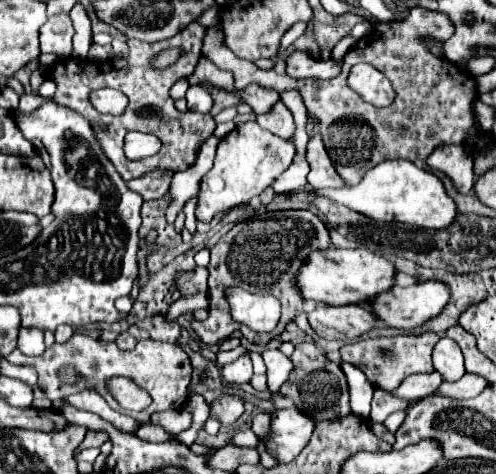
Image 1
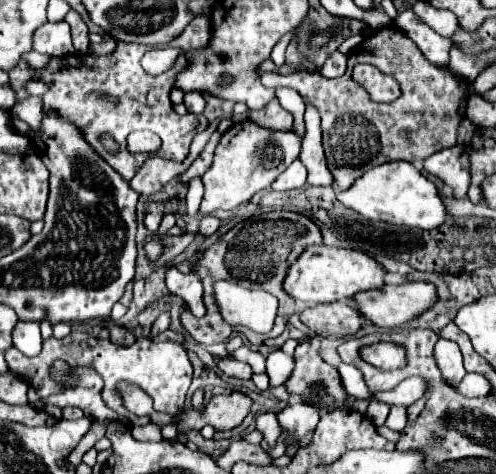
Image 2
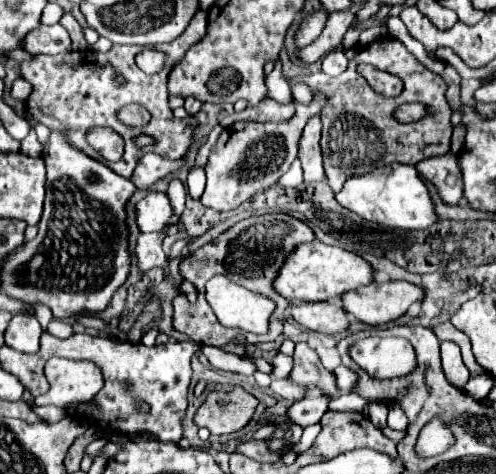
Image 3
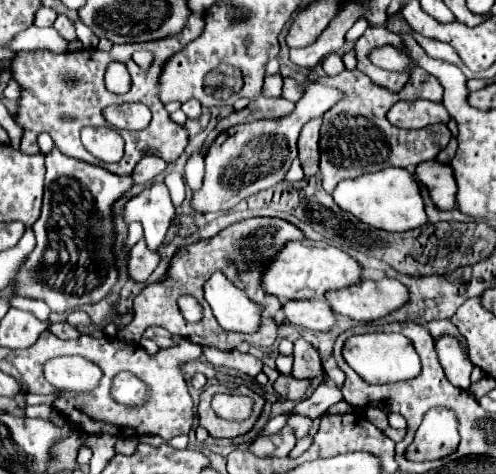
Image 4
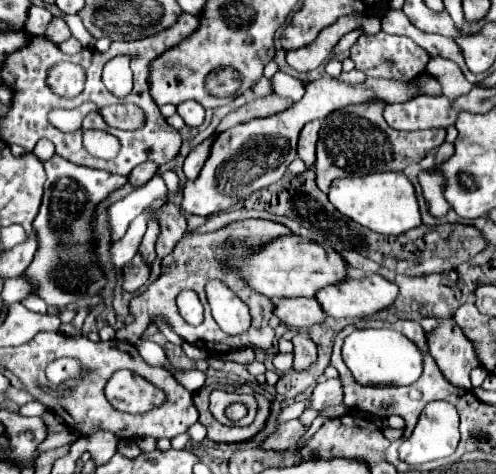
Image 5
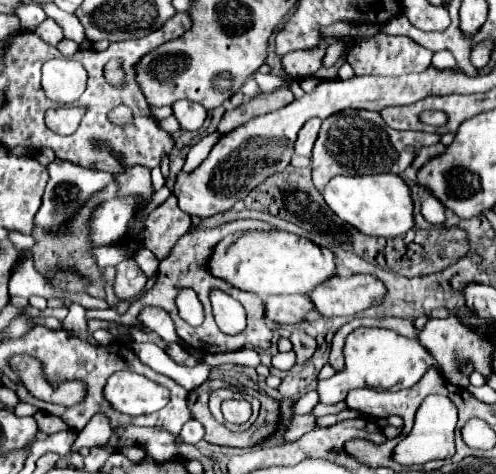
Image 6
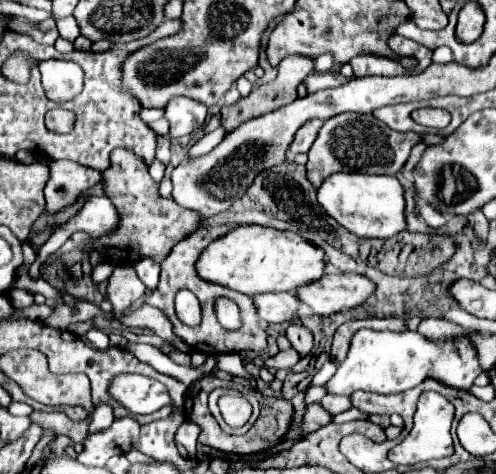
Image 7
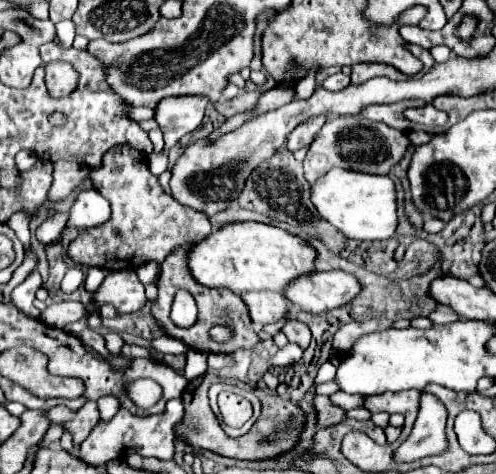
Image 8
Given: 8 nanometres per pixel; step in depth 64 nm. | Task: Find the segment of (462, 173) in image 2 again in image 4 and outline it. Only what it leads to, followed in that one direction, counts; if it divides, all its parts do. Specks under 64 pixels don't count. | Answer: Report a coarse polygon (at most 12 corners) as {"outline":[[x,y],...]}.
{"outline":[[448,164],[416,166],[438,210],[456,206],[456,182]]}

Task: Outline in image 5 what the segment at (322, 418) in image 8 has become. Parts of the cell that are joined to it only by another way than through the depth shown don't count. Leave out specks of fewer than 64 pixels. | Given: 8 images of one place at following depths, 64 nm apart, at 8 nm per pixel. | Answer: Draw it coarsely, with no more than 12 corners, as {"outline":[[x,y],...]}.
{"outline":[[300,420],[284,422],[262,450],[288,450],[308,426]]}

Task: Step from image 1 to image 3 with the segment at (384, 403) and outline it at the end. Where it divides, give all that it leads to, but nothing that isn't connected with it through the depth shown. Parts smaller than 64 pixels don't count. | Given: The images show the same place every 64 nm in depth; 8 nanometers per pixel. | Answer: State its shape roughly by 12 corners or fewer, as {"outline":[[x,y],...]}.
{"outline":[[368,404],[366,416],[376,428],[386,428],[388,408]]}

